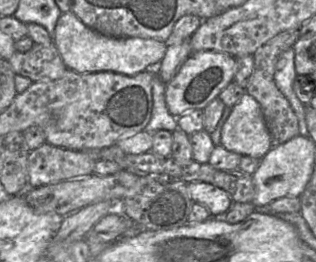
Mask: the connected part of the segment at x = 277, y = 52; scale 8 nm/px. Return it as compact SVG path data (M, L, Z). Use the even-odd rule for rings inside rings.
M299 29L283 31L260 47L254 54L254 70L249 80L246 92L260 104L266 127L270 134L272 147L299 135L297 117L286 97L276 86L274 73L276 64L283 52L293 47L300 38Z

